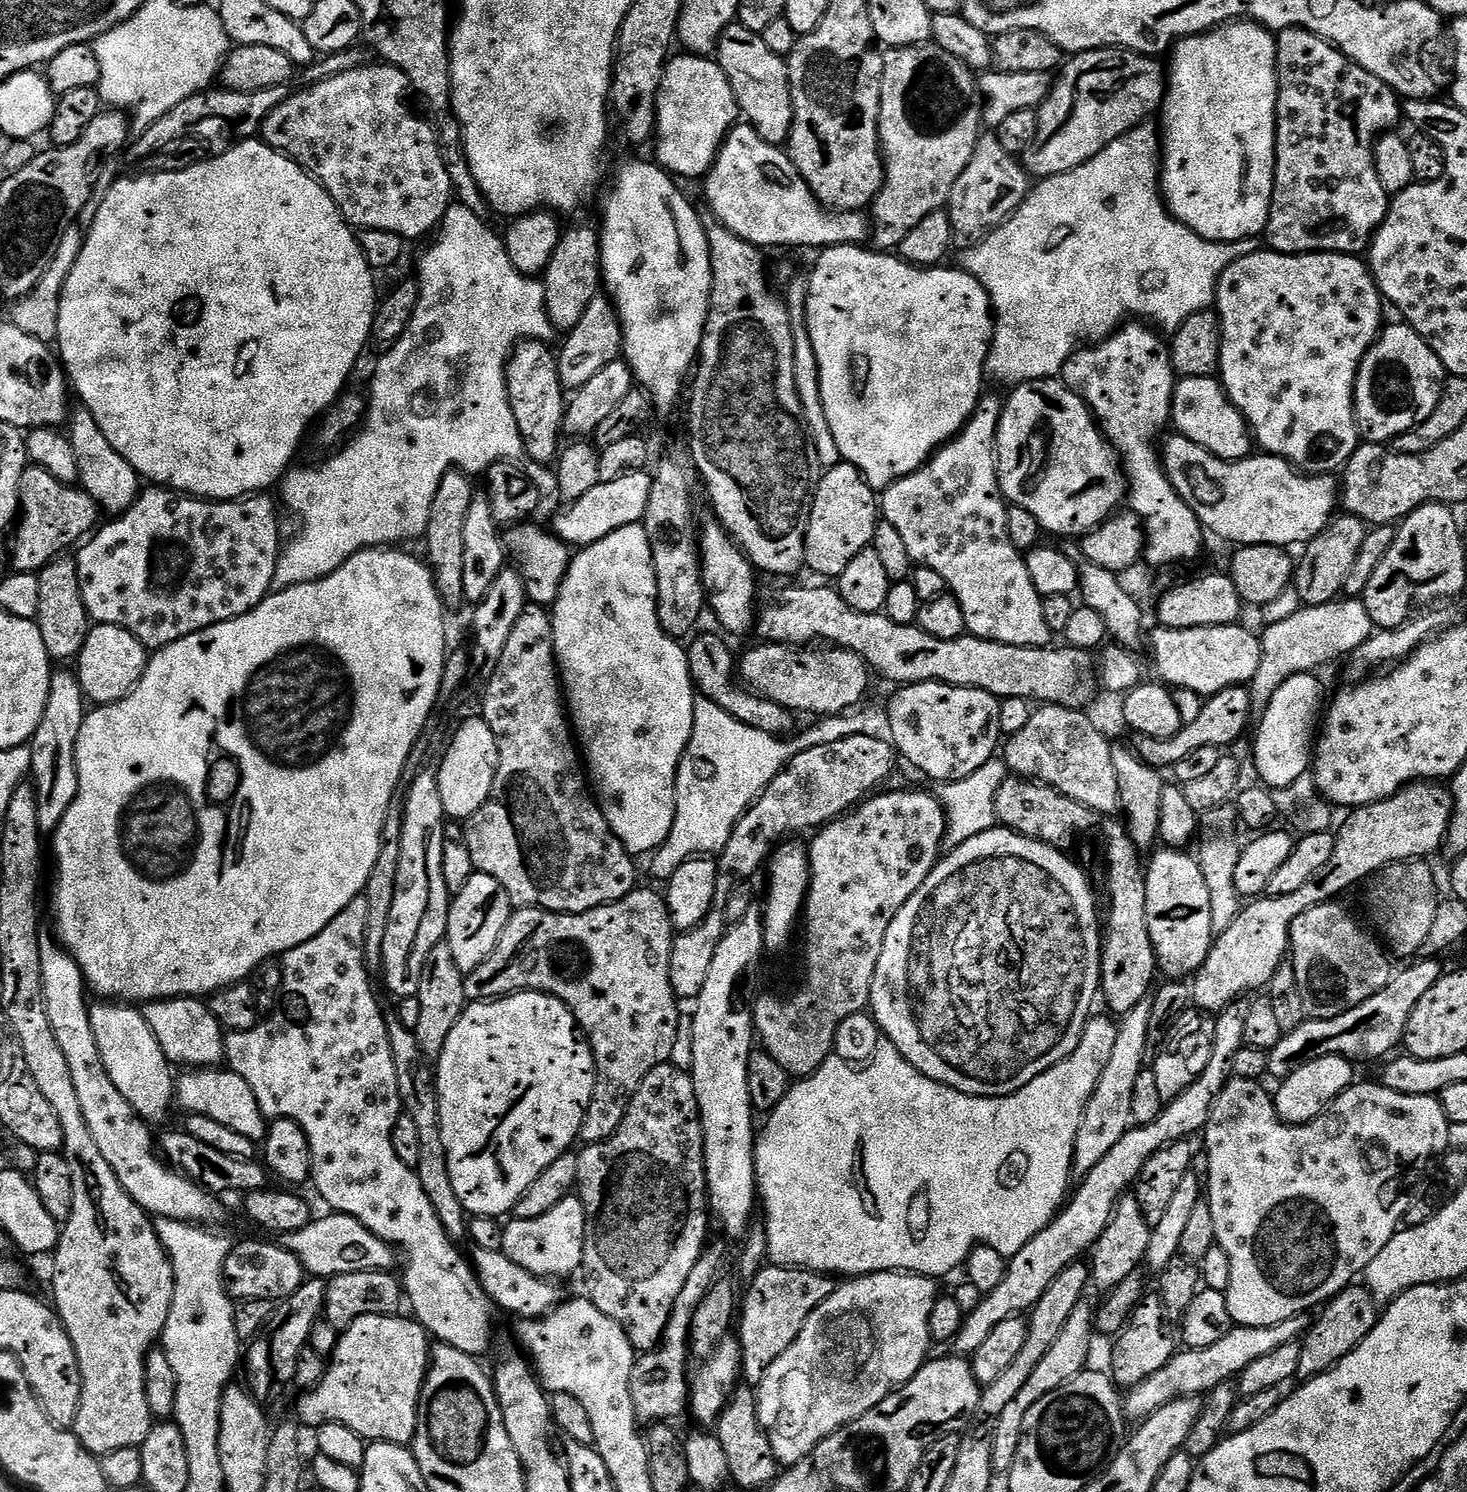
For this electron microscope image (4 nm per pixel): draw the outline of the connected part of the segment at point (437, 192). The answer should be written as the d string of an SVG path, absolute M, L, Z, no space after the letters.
M366 62L360 68L346 70L346 74L331 76L317 84L301 87L301 92L293 91L281 104L274 106L274 110L270 110L270 114L264 119L264 124L260 128L259 135L265 144L275 148L283 156L288 156L299 168L303 168L308 175L317 180L328 191L334 203L340 207L340 213L344 215L344 219L352 225L353 229L390 230L390 234L398 234L403 236L405 241L412 242L412 240L418 239L419 236L426 235L427 232L429 234L435 233L439 229L445 214L448 213L448 209L454 200L452 187L450 186L450 174L446 174L444 154L440 151L438 132L435 132L426 121L419 120L408 109L408 104L404 101L404 95L410 92L406 74L392 64L375 63Z

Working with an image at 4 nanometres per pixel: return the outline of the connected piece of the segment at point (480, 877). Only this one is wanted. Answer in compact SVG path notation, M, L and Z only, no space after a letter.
M473 871L465 879L462 890L451 897L446 913L446 943L454 953L458 970L465 974L473 972L478 970L478 966L482 966L482 962L486 962L486 958L490 958L513 911L510 898L506 890L502 890L498 878L490 878L490 874Z

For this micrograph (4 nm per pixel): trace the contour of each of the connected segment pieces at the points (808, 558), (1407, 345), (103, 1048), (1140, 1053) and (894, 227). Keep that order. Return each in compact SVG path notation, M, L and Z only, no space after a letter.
M839 462L825 471L812 496L808 529L804 535L804 563L820 576L838 578L854 554L872 543L878 523L878 496L864 480L864 475L847 462Z
M1397 322L1383 329L1362 358L1356 375L1356 427L1367 443L1387 445L1395 436L1410 432L1434 414L1442 399L1446 373L1438 354L1426 346L1426 342L1415 330L1403 322Z
M128 1002L96 1003L90 1007L90 1026L98 1041L98 1051L102 1053L102 1066L106 1066L106 1074L110 1074L110 1082L118 1086L122 1098L126 1098L149 1125L157 1126L174 1108L176 1080L172 1076L173 1065L166 1054L162 1054L162 1046L158 1046L158 1038L154 1038L154 1030L150 1030L150 1022L146 1022L139 1007Z
M1151 999L1143 1000L1138 1002L1138 1006L1134 1006L1134 1010L1130 1010L1130 1014L1119 1017L1118 1039L1114 1042L1114 1050L1110 1053L1110 1062L1106 1062L1106 1070L1102 1070L1102 1078L1098 1078L1098 1086L1094 1086L1094 1094L1090 1098L1090 1102L1082 1114L1082 1122L1078 1126L1078 1138L1076 1139L1074 1158L1072 1159L1073 1177L1083 1178L1087 1172L1094 1170L1094 1166L1098 1166L1098 1162L1102 1162L1103 1156L1121 1140L1122 1134L1126 1134L1134 1127L1132 1123L1134 1086L1138 1083L1138 1074L1145 1071L1146 1060L1144 1064L1144 1056L1149 1055L1148 1035L1150 1034L1151 1005Z
M934 42L927 44L915 44L905 48L889 48L883 53L884 69L882 70L882 94L880 95L880 154L884 162L884 185L881 186L879 194L870 205L870 240L877 249L896 250L899 249L902 238L926 218L926 214L934 214L941 211L947 205L950 194L954 190L954 182L958 182L962 170L966 170L966 162L976 149L976 143L982 135L982 101L977 77L973 69L967 68L954 54L946 54Z

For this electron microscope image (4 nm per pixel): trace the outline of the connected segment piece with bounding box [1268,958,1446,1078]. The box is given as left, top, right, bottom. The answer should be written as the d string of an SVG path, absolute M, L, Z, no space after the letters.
M1420 958L1412 963L1416 962L1417 964L1412 964L1401 972L1399 969L1393 975L1392 981L1382 990L1378 990L1374 998L1366 998L1362 1006L1354 1006L1354 1010L1346 1010L1346 1014L1338 1014L1338 1018L1308 1018L1296 1030L1284 1034L1278 1046L1274 1046L1268 1053L1268 1076L1283 1078L1298 1070L1298 1066L1314 1062L1314 1058L1323 1056L1345 1056L1347 1060L1359 1062L1383 1061L1389 1054L1395 1053L1401 1047L1406 1022L1410 1022L1410 1014L1414 1014L1414 1006L1418 1006L1430 986L1434 986L1434 982L1438 982L1438 978L1446 971L1445 965L1440 965L1441 961L1436 958Z

